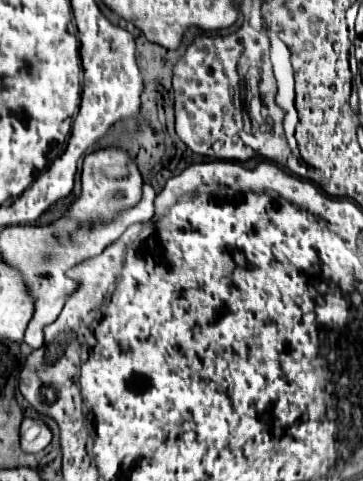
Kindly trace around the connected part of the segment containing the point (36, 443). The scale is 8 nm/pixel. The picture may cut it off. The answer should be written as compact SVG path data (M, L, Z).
M23 419L21 423L21 449L25 453L39 453L51 443L51 431L43 421Z

